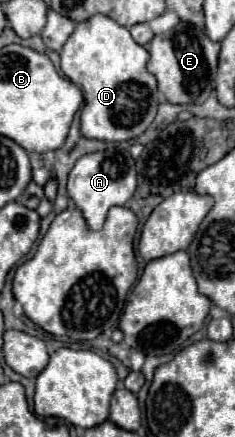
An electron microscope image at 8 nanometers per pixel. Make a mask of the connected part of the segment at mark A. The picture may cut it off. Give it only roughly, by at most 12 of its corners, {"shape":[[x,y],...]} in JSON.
{"shape":[[128,151],[84,155],[68,177],[68,195],[90,229],[136,189]]}

